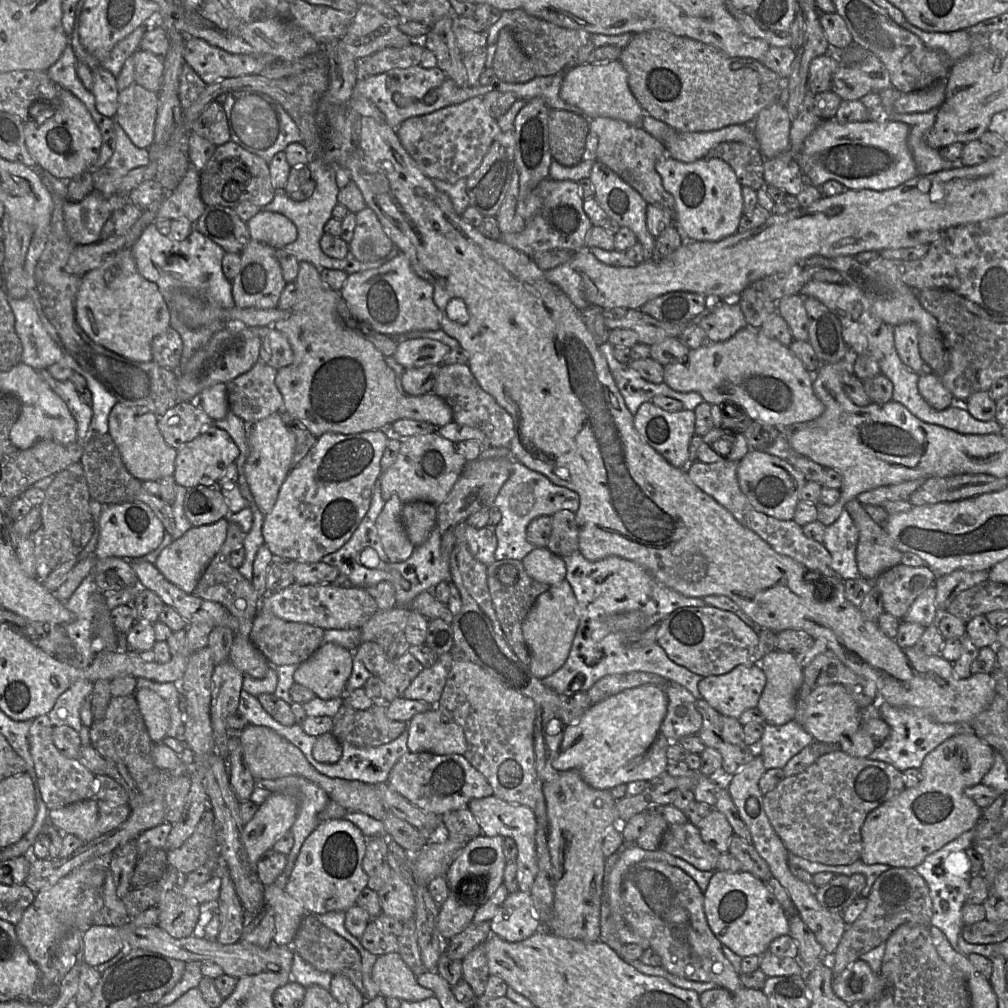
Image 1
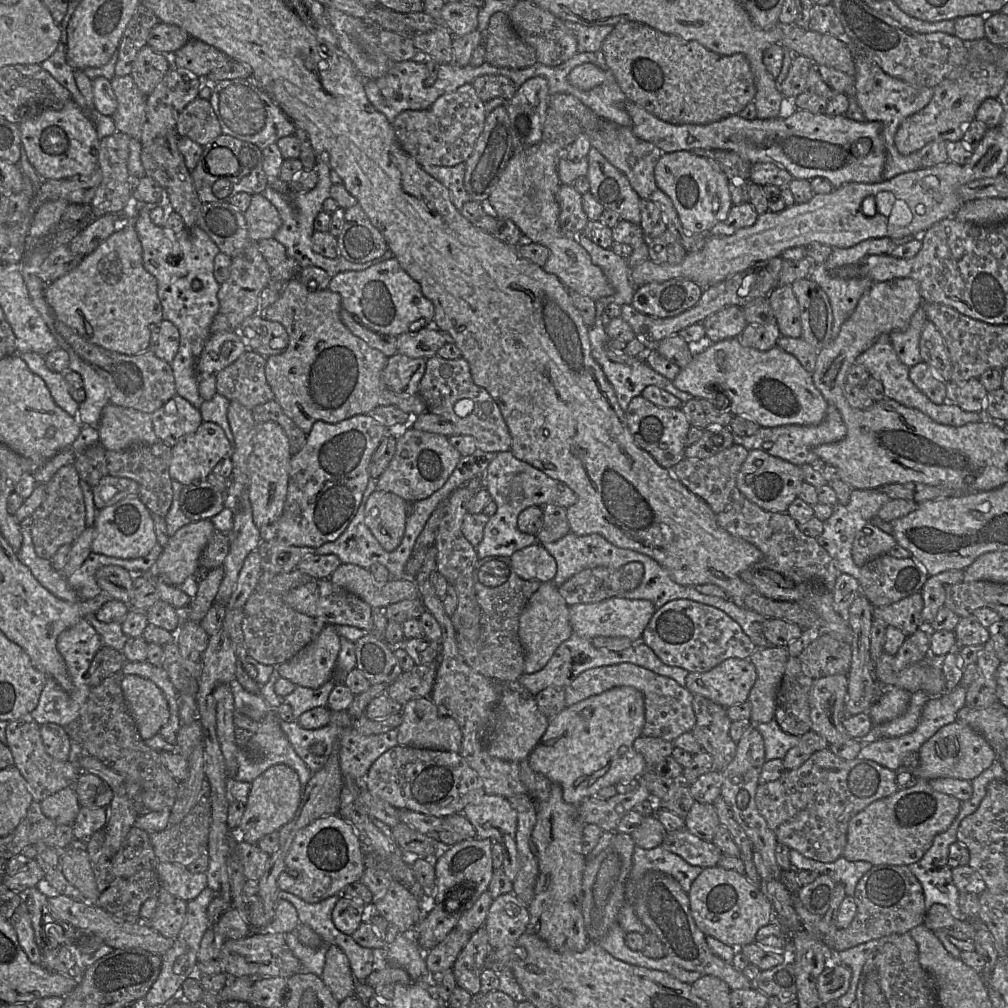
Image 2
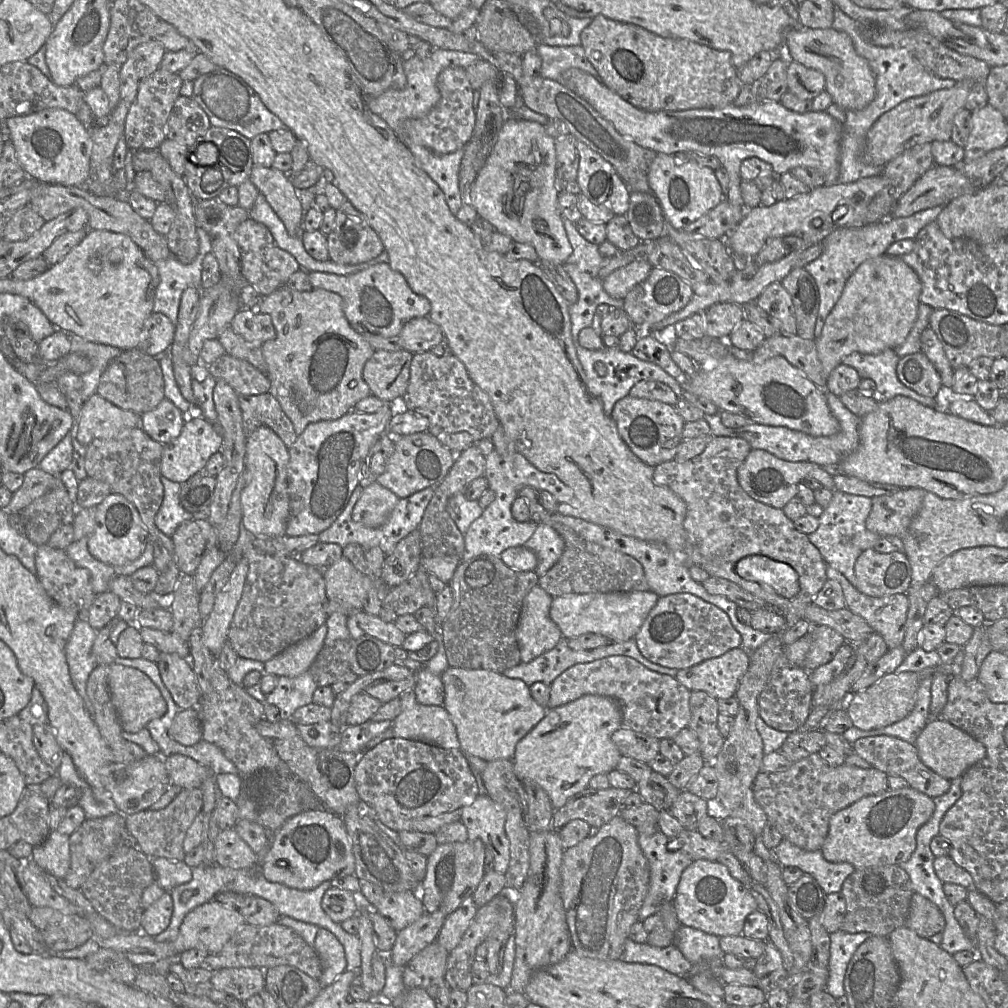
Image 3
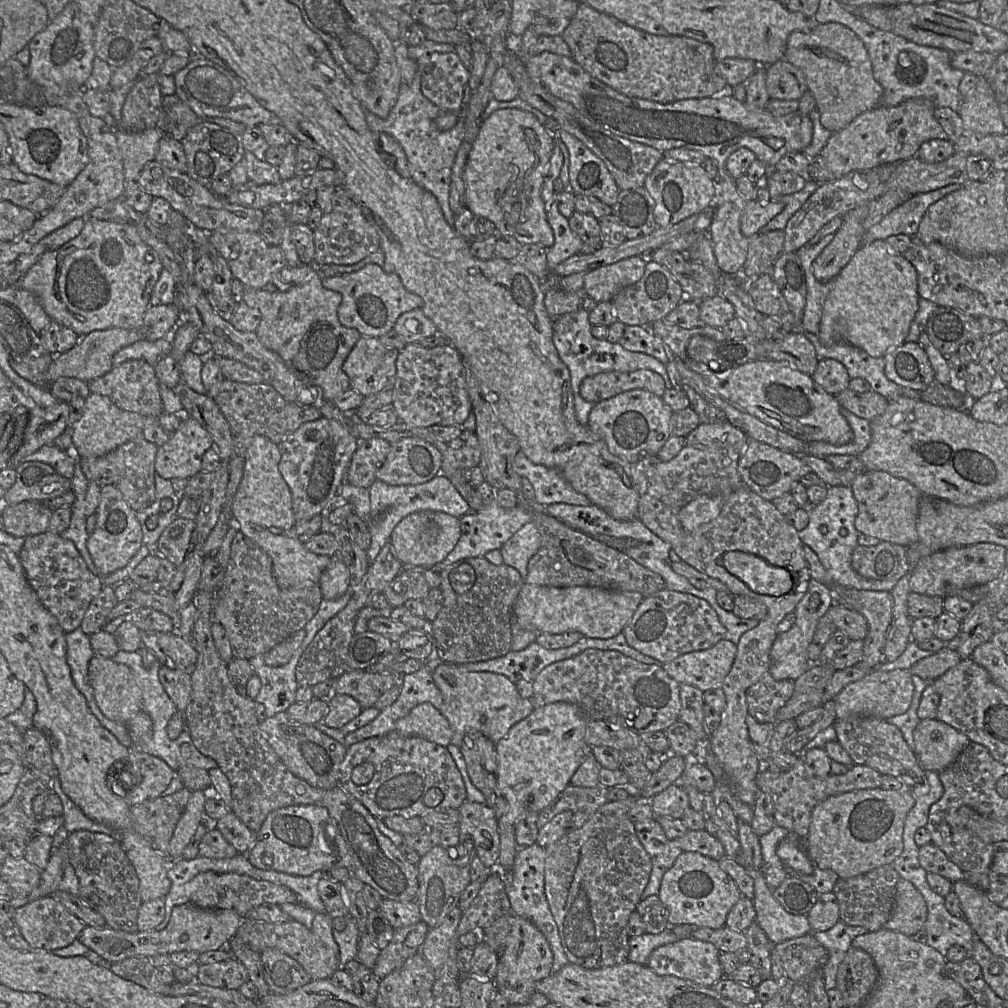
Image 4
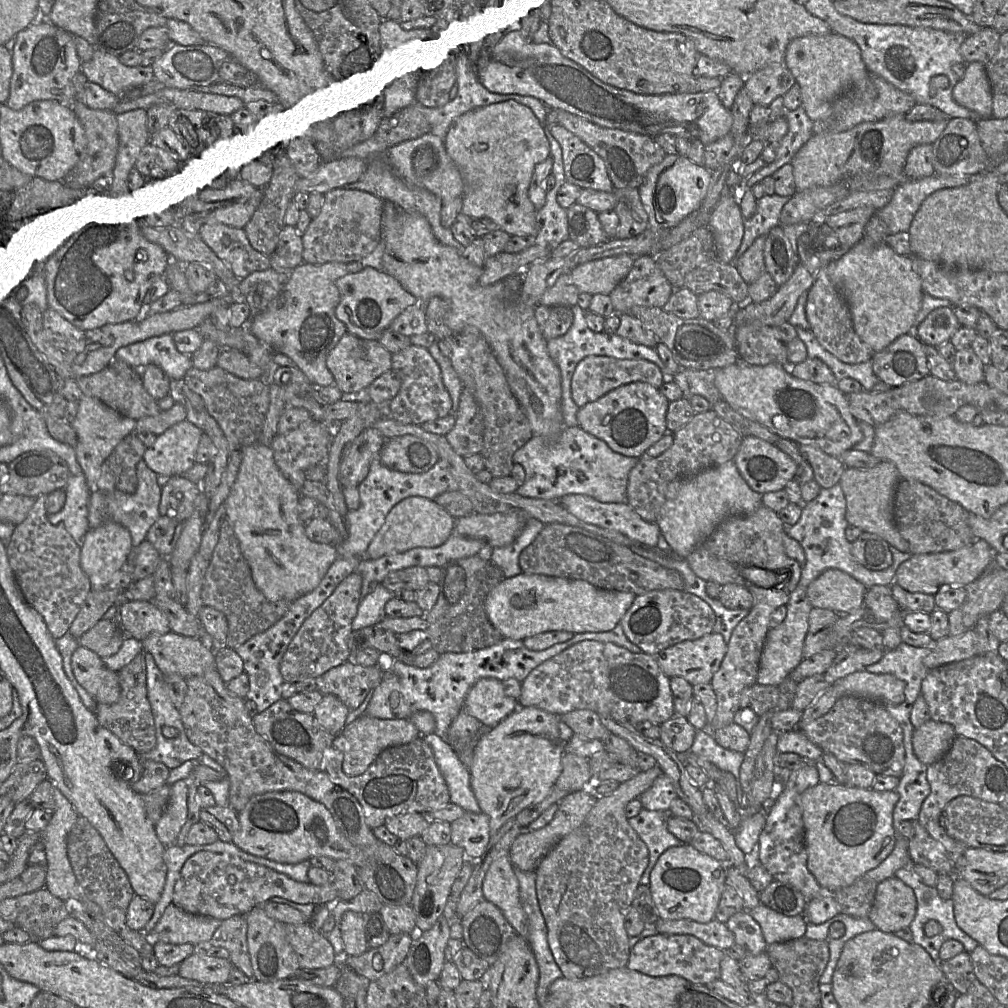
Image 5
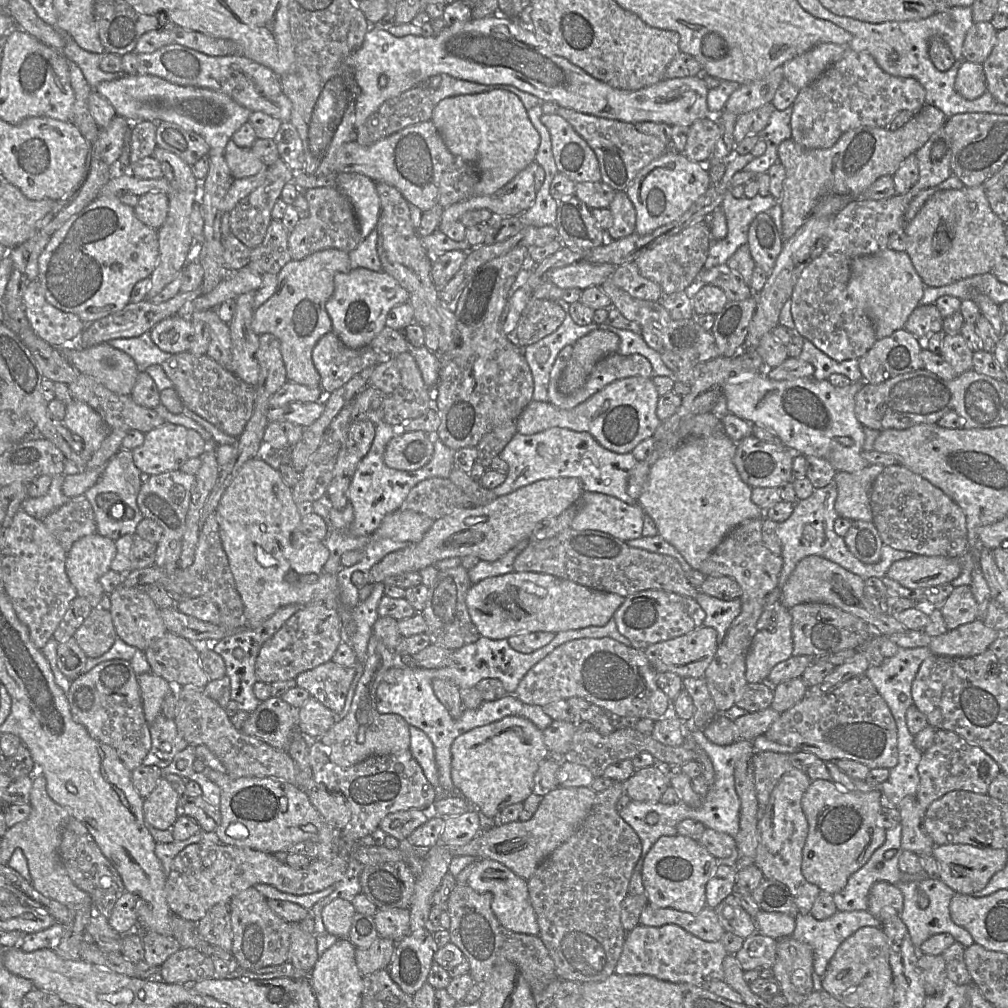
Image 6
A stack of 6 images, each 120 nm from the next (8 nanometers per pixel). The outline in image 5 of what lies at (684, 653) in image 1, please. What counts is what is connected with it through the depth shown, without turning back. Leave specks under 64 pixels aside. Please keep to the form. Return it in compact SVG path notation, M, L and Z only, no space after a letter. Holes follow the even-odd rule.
M675 589L652 590L637 595L620 620L628 640L651 656L679 642L695 640L714 632L715 622L714 611L703 599Z

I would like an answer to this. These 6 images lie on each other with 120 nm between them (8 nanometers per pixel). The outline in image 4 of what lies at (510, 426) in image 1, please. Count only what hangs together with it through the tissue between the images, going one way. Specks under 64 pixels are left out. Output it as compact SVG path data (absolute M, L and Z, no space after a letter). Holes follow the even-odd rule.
M418 343L406 344L396 359L391 408L399 422L420 428L460 426L472 413L465 379L465 366L459 352L449 343L425 348Z

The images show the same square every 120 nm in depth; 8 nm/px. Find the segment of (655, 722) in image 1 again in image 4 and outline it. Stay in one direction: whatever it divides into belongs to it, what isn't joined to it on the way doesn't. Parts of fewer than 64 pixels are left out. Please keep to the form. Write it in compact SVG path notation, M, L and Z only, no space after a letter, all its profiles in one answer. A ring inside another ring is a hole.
M554 702L539 708L535 708L529 716L527 716L523 720L519 721L514 726L512 726L508 733L501 740L495 743L498 761L497 786L500 789L502 795L506 798L506 800L509 803L509 808L507 812L497 820L500 837L499 858L497 866L502 871L502 873L510 872L514 864L515 854L517 852L517 844L515 842L515 822L523 813L527 811L540 812L544 808L546 808L553 800L555 800L557 796L570 784L571 777L573 776L577 768L581 765L581 763L584 761L585 756L591 754L591 747L588 746L584 740L587 721L588 717L585 714L583 714L582 710L577 705L566 702Z

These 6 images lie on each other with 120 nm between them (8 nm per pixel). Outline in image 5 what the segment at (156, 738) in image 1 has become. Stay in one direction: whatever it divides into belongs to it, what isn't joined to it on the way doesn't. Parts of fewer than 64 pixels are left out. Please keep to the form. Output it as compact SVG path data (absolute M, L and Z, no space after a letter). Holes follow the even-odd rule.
M80 645L72 654L74 677L97 703L113 704L121 693L118 672L110 670L104 659Z

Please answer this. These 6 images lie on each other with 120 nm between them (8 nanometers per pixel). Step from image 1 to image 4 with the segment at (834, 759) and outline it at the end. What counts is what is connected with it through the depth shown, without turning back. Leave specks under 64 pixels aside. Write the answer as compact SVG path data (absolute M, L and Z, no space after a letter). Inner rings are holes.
M802 759L787 770L771 772L767 769L759 771L756 784L760 791L771 795L774 803L774 818L776 825L788 829L800 838L806 839L813 809L827 798L846 792L862 789L875 789L881 786L882 774L865 765L852 764L844 774L829 774L815 777L807 774Z

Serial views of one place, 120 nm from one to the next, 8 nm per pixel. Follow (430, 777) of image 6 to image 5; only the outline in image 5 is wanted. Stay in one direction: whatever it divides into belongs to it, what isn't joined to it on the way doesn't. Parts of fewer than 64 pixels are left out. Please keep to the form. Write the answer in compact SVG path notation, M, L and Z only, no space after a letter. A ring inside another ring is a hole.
M434 733L420 737L433 750L435 762L449 789L450 802L466 812L481 813L471 788L469 770L461 763L451 745Z

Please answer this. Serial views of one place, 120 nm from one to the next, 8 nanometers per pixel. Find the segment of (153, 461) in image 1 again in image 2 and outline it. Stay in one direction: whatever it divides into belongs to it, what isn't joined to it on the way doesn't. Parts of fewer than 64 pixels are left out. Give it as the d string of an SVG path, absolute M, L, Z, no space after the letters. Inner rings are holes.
M108 403L102 410L98 425L99 442L106 450L120 451L136 444L154 444L159 440L156 436L151 415L131 408Z

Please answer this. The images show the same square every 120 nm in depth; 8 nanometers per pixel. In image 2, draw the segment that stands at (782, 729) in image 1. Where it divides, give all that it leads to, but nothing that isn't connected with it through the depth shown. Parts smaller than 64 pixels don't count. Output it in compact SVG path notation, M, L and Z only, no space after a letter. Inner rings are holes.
M775 720L756 725L763 738L765 748L765 761L782 759L786 753L796 746L800 737L785 733Z

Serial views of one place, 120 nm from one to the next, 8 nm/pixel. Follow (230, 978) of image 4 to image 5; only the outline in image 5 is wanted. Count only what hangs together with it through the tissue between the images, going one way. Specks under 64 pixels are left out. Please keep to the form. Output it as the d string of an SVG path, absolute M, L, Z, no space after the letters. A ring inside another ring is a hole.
M199 948L179 964L179 976L205 985L227 985L233 968L230 960L206 955Z

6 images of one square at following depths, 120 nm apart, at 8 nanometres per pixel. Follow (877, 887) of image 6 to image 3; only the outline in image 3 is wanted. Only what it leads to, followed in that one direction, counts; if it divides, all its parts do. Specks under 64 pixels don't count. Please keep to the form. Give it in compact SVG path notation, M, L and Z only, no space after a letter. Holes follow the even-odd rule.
M913 893L905 927L920 937L930 938L942 933L945 924L945 918L937 905L919 893Z

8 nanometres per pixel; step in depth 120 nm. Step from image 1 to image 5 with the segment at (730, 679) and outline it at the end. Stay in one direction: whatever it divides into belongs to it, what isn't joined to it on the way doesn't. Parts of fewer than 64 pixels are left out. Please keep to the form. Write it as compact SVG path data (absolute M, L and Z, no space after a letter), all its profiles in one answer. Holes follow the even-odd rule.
M712 632L669 646L654 658L667 677L682 677L691 685L696 685L711 682L726 652L727 643L723 636Z

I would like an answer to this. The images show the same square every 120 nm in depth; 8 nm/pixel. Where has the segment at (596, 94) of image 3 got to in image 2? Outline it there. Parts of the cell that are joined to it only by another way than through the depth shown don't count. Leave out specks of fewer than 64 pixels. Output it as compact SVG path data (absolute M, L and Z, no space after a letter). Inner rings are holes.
M627 100L625 109L633 121L631 127L633 133L640 139L653 143L664 153L693 152L695 149L729 150L736 152L752 165L765 162L778 164L790 172L794 178L804 180L811 180L814 177L825 178L835 189L851 182L877 183L883 180L886 147L880 122L857 122L844 115L828 116L795 109L786 118L747 120L740 115L731 115L709 124L672 124L652 115L631 100Z

